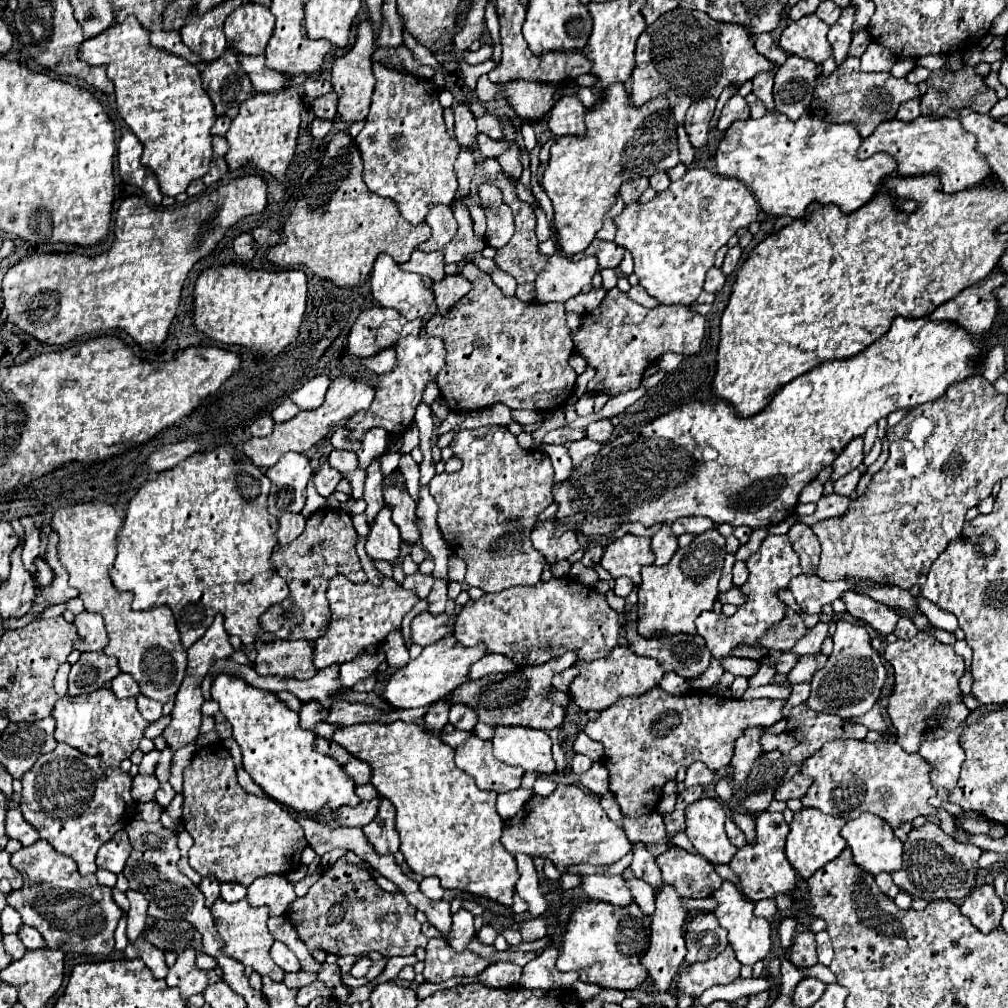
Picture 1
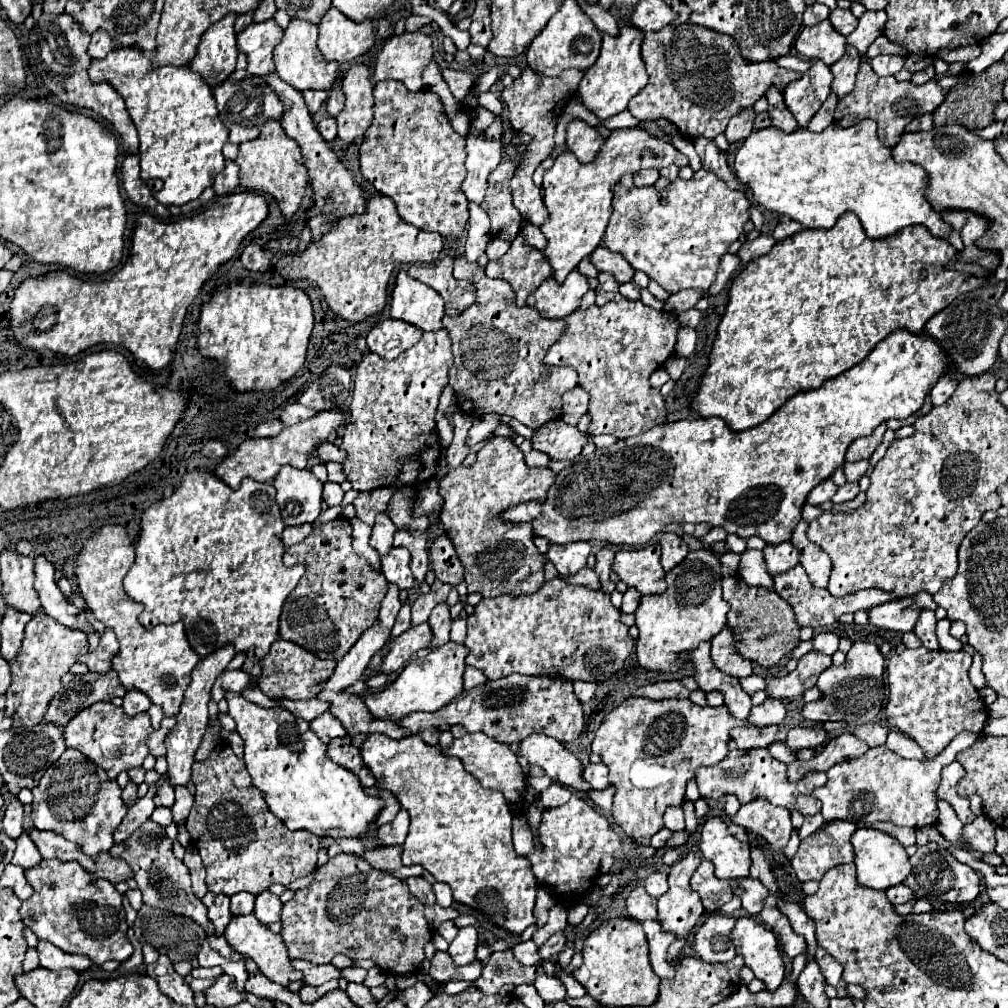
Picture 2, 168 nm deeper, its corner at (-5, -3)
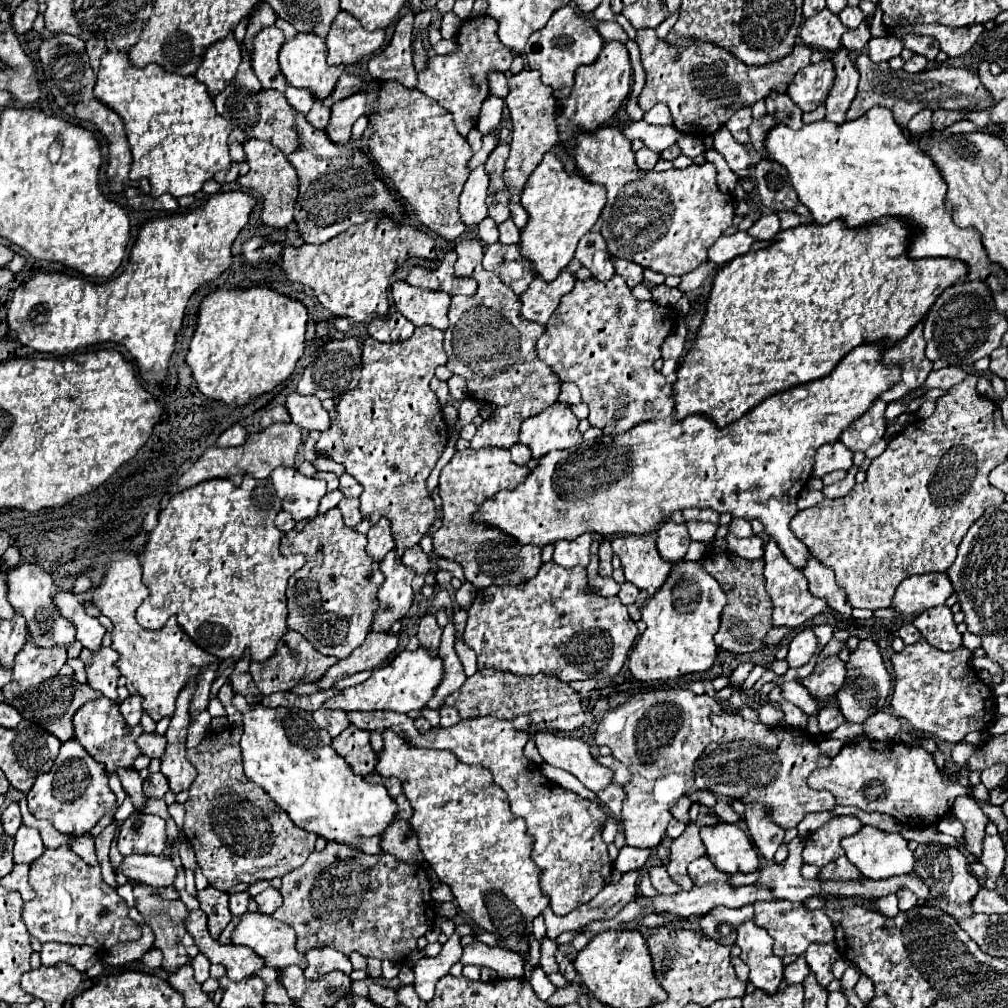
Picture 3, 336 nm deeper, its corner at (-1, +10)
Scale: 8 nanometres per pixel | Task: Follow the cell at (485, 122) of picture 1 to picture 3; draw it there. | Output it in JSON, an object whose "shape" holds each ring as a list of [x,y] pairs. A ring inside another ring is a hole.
{"shape":[[[456,13],[444,14],[442,25],[440,25],[440,33],[443,39],[454,38],[461,24],[461,19],[456,17]]]}

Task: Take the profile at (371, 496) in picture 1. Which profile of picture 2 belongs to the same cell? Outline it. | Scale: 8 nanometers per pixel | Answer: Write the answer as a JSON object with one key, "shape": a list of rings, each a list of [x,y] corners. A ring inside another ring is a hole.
{"shape":[[[382,512],[382,514],[376,516],[376,524],[374,524],[374,528],[372,528],[370,546],[372,546],[380,556],[386,556],[386,554],[392,550],[394,534],[396,534],[394,522],[390,522],[388,514]]]}

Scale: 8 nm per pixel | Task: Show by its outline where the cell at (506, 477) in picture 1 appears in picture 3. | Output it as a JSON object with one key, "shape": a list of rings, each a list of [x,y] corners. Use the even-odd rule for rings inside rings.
{"shape":[[[496,447],[456,451],[440,473],[438,493],[444,507],[444,517],[440,529],[434,533],[434,553],[438,557],[458,561],[464,567],[466,581],[470,581],[476,589],[484,589],[488,585],[518,585],[532,579],[542,565],[540,549],[536,545],[518,545],[518,541],[510,541],[510,537],[506,537],[506,533],[498,533],[498,529],[470,525],[470,517],[474,517],[486,499],[494,497],[502,489],[516,489],[528,475],[528,467],[516,465],[510,459],[508,449]]]}

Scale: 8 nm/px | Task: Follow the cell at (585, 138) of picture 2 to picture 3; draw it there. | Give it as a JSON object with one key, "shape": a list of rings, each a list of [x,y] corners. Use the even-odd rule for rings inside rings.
{"shape":[[[606,125],[594,133],[576,133],[572,155],[582,175],[608,189],[602,237],[616,257],[662,275],[684,275],[708,261],[708,249],[732,225],[734,199],[718,189],[716,167],[710,161],[688,169],[638,172],[630,141]]]}

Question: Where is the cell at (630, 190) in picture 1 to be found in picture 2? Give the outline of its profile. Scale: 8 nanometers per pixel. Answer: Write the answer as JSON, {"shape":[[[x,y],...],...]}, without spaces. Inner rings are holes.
{"shape":[[[650,168],[650,170],[640,170],[634,174],[634,184],[636,186],[652,186],[658,180],[658,170]]]}

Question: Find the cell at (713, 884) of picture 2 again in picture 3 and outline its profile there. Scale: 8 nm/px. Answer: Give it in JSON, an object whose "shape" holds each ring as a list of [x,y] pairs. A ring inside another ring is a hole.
{"shape":[[[704,855],[704,857],[698,857],[696,861],[692,861],[692,863],[688,865],[688,873],[690,873],[690,879],[694,881],[694,885],[722,883],[722,881],[728,881],[728,877],[730,877],[730,875],[718,871],[706,855]]]}

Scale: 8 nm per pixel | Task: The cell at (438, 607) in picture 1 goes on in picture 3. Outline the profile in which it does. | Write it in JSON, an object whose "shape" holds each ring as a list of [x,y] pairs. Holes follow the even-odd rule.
{"shape":[[[426,613],[422,619],[420,619],[420,625],[418,625],[418,639],[420,639],[420,645],[430,649],[432,653],[440,647],[440,635],[442,635],[442,629],[438,627],[436,623],[436,617],[432,613]]]}

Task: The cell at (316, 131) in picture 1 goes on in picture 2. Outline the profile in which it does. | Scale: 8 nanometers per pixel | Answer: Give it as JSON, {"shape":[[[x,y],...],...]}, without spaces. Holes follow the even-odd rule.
{"shape":[[[324,118],[316,124],[316,130],[322,134],[326,142],[332,142],[336,138],[336,120],[334,118]]]}

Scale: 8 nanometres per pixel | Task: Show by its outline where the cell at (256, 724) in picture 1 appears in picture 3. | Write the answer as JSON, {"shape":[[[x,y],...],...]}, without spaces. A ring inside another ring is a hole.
{"shape":[[[236,693],[232,697],[232,705],[242,713],[242,727],[244,735],[240,741],[242,759],[244,759],[244,773],[254,781],[254,785],[262,787],[280,809],[284,809],[296,827],[312,831],[328,841],[342,841],[346,845],[356,847],[358,837],[366,835],[382,835],[384,829],[392,823],[396,815],[396,803],[388,795],[384,785],[370,785],[364,777],[358,777],[350,765],[330,747],[330,735],[326,729],[320,729],[312,715],[302,709],[294,707],[264,707],[262,703],[246,703],[244,695]]]}

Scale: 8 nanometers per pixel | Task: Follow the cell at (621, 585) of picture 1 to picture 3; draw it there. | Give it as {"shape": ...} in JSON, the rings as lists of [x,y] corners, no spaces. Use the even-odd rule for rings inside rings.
{"shape":[[[626,581],[626,583],[620,587],[618,597],[620,597],[620,601],[622,601],[624,605],[630,605],[630,603],[634,603],[636,597],[638,597],[638,587],[636,587],[634,583],[628,583],[628,581]]]}

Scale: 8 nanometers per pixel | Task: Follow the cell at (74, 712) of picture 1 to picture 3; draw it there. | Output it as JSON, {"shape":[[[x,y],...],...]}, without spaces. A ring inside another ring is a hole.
{"shape":[[[106,697],[88,701],[74,713],[74,737],[82,743],[82,747],[92,755],[94,761],[102,763],[108,773],[114,773],[120,767],[132,767],[134,759],[140,755],[138,753],[138,735],[142,733],[142,725],[128,727],[116,701],[108,701]]]}

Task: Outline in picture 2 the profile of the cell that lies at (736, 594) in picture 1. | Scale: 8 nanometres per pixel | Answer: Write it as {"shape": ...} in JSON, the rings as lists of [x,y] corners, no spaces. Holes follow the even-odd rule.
{"shape":[[[742,576],[722,578],[722,590],[724,600],[730,604],[728,626],[734,634],[734,648],[742,658],[770,668],[800,644],[800,628],[794,622],[794,612],[782,602],[782,598],[778,598],[778,594],[768,588],[748,586]]]}

